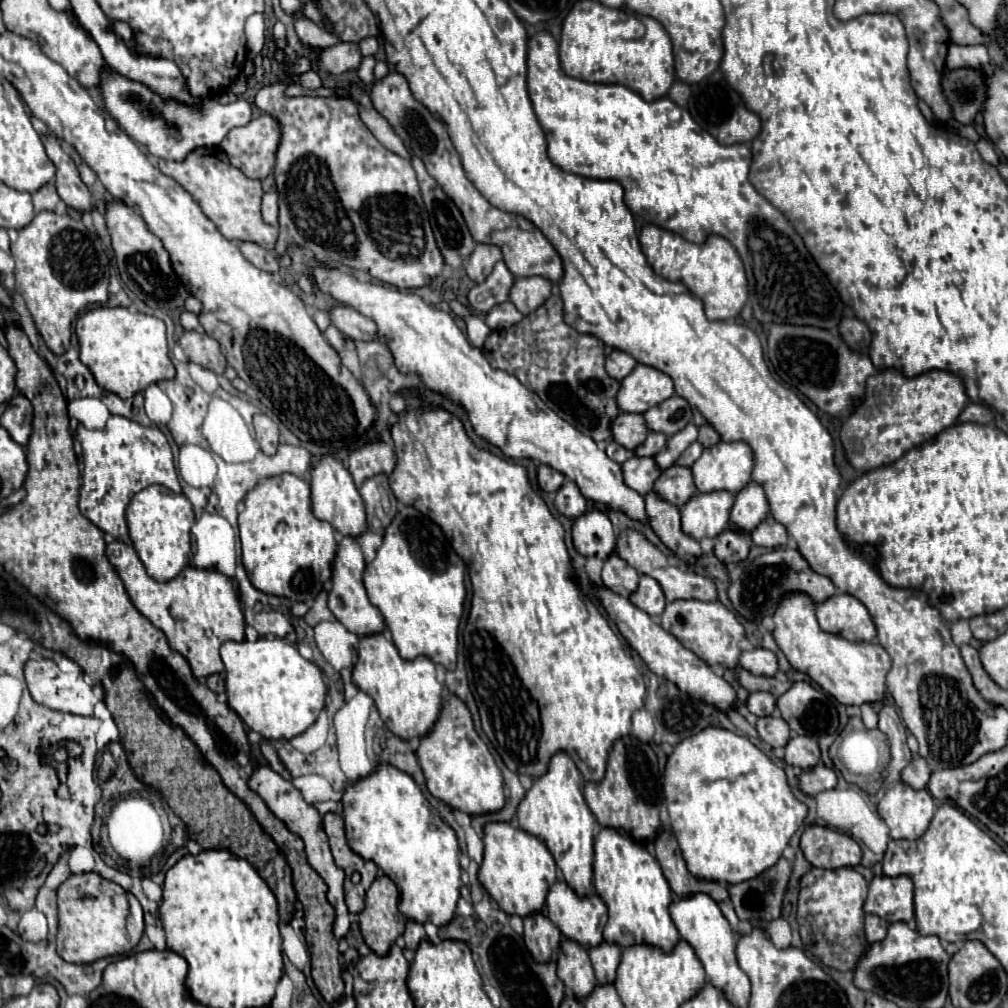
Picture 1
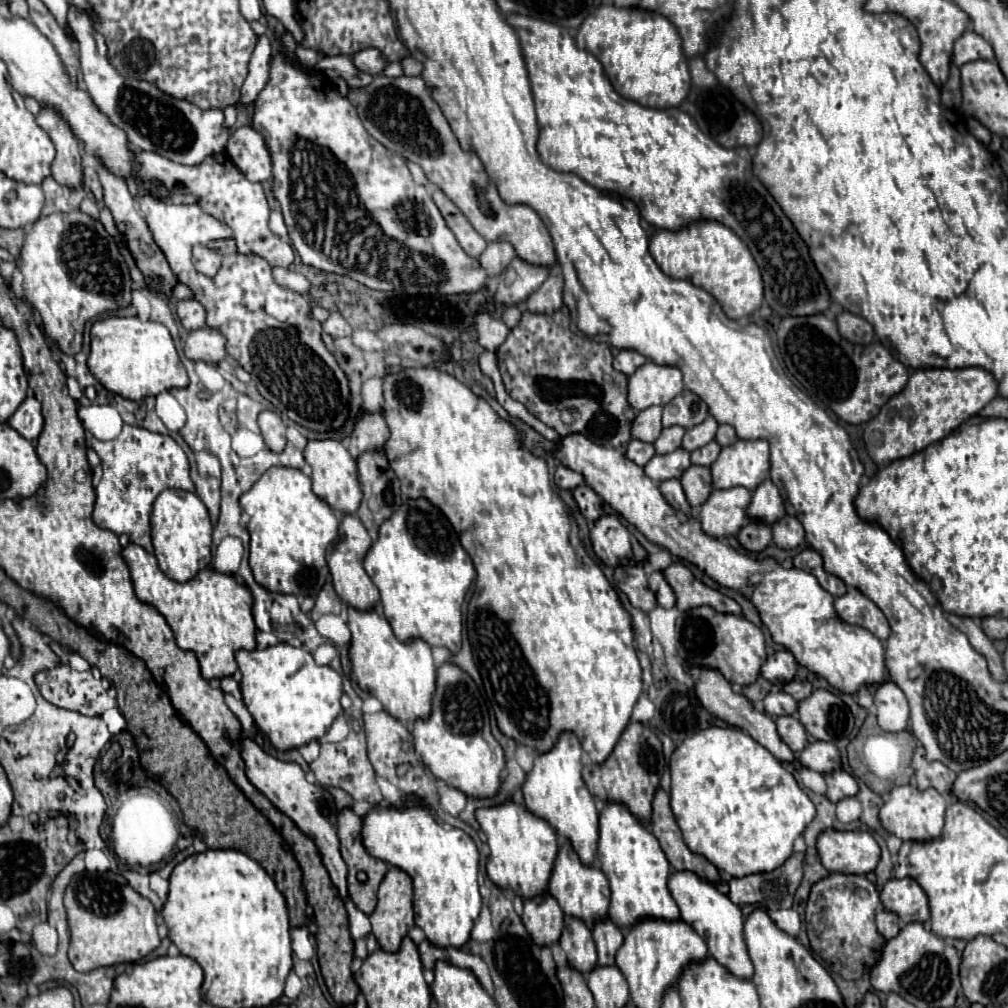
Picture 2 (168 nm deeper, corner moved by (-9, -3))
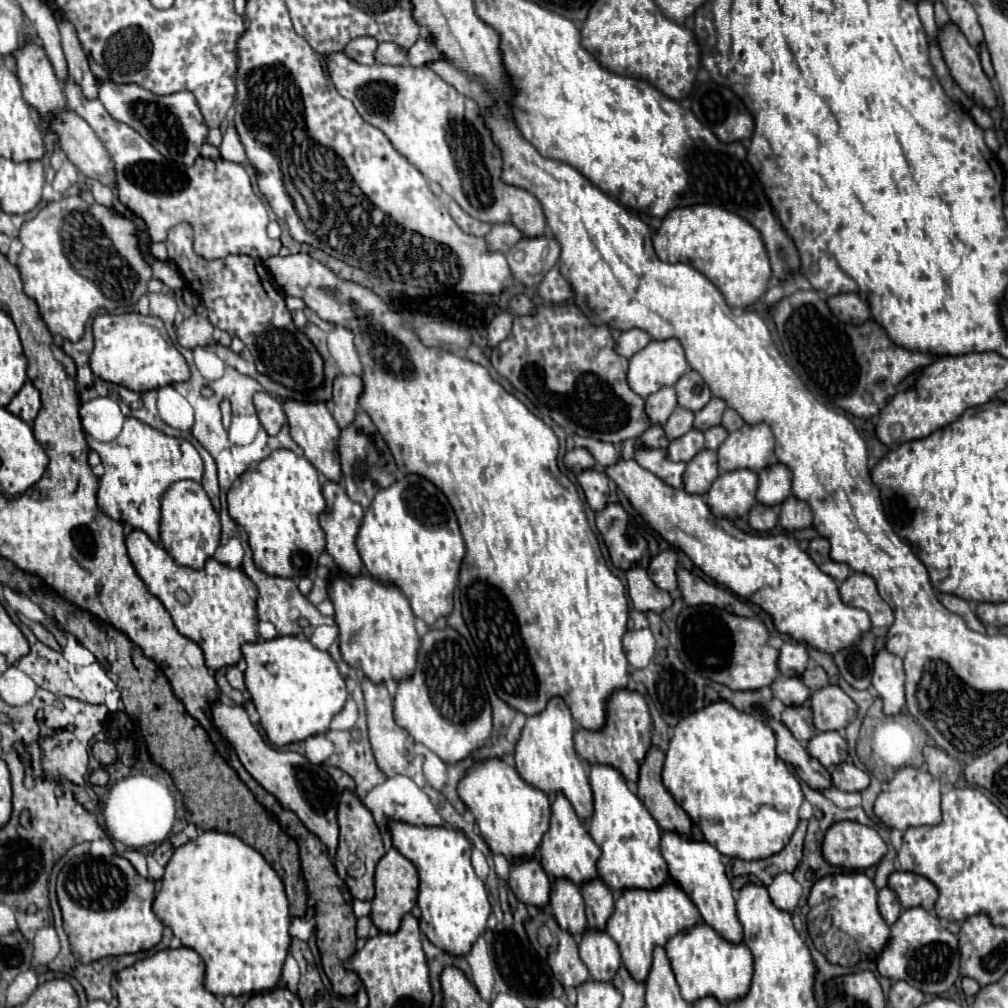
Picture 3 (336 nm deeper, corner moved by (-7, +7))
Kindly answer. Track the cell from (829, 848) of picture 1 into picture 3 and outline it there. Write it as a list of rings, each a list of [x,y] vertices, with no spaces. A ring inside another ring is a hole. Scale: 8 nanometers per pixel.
[[[835,822],[823,840],[823,856],[829,864],[845,870],[865,870],[887,854],[881,836],[857,822]]]

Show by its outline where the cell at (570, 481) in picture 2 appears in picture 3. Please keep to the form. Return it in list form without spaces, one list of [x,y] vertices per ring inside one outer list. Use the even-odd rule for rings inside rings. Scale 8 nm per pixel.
[[[573,448],[573,450],[569,450],[569,452],[565,454],[563,464],[565,464],[571,472],[579,474],[579,472],[583,472],[583,470],[587,470],[587,468],[593,468],[595,458],[591,456],[591,452],[589,452],[587,448]]]

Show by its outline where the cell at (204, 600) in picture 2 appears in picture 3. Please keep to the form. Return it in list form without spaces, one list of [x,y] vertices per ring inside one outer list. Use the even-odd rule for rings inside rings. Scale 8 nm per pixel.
[[[133,530],[127,536],[127,550],[129,550],[129,558],[137,570],[137,574],[143,578],[143,582],[147,584],[149,592],[155,594],[163,606],[167,608],[167,612],[171,614],[175,628],[189,640],[197,642],[205,654],[205,662],[209,668],[219,670],[219,668],[227,668],[227,666],[235,666],[241,658],[241,646],[245,642],[257,642],[259,634],[257,634],[257,610],[255,610],[255,602],[257,602],[257,588],[251,582],[251,578],[243,572],[243,570],[235,570],[229,568],[213,558],[207,560],[203,570],[193,570],[189,566],[179,566],[169,552],[155,544],[143,530]]]

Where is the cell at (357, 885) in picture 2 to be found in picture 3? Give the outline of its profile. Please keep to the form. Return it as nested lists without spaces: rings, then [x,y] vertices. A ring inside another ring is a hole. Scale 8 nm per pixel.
[[[345,790],[341,794],[337,820],[339,820],[339,846],[337,846],[337,852],[335,852],[335,870],[337,870],[339,878],[351,890],[353,898],[357,898],[357,900],[371,900],[375,896],[375,888],[373,888],[375,866],[381,860],[381,856],[385,854],[379,828],[377,828],[373,816],[371,816],[371,812],[349,790]]]

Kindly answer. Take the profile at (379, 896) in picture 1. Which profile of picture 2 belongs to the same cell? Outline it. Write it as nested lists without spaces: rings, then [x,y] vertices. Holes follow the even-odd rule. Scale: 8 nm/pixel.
[[[389,868],[389,872],[385,874],[385,878],[379,886],[377,908],[369,918],[371,918],[371,926],[373,926],[371,932],[377,938],[379,946],[385,952],[397,952],[401,940],[415,926],[415,922],[413,922],[413,884],[411,884],[411,878],[403,870]]]

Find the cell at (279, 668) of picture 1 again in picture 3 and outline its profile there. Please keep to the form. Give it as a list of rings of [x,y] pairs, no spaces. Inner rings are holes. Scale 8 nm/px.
[[[277,636],[273,640],[259,640],[255,644],[243,644],[243,656],[247,662],[245,670],[245,684],[251,694],[251,700],[261,716],[261,726],[267,732],[267,738],[275,746],[287,746],[291,742],[307,740],[309,736],[321,734],[329,730],[329,724],[337,712],[347,702],[347,688],[345,680],[327,652],[317,650],[307,638],[299,636]]]

